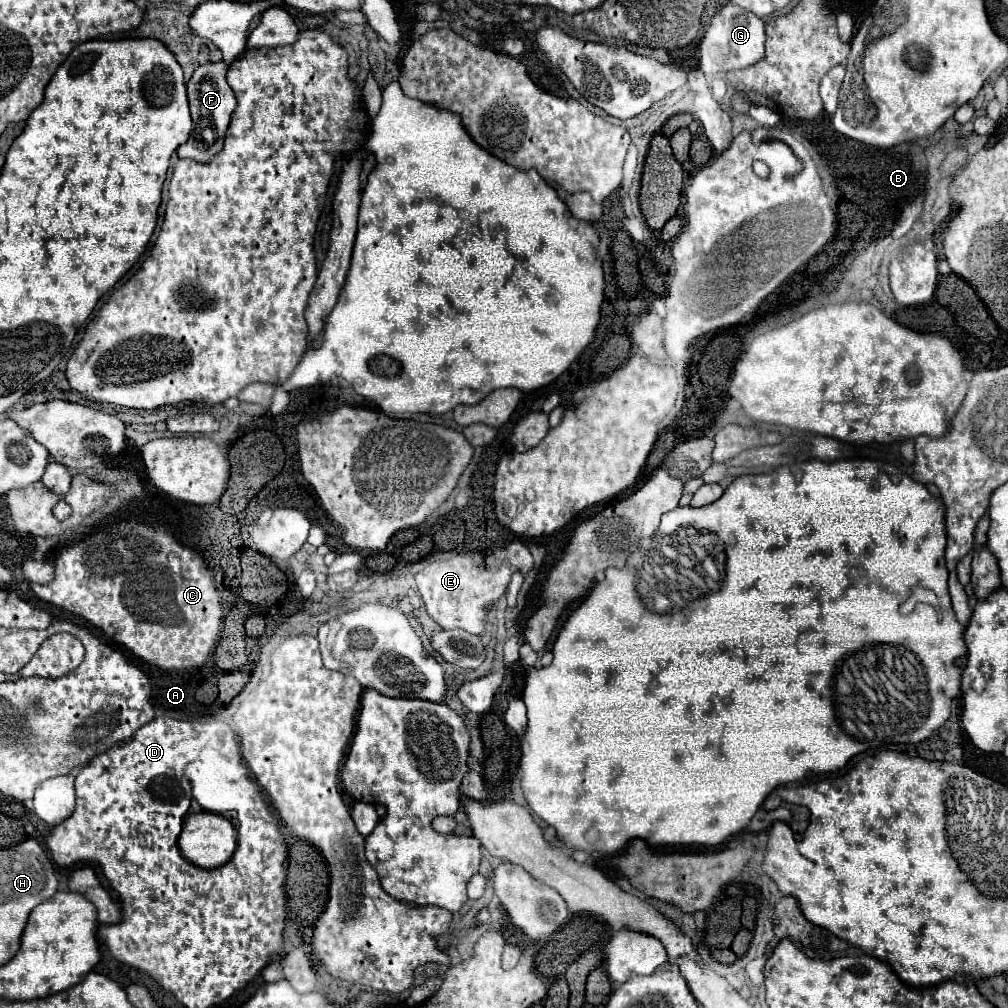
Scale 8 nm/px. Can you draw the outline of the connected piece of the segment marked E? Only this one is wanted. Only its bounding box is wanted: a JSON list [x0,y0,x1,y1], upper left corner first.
[416,540,532,634]

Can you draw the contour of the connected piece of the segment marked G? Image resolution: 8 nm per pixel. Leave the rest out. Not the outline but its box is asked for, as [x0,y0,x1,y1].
[700,4,764,74]

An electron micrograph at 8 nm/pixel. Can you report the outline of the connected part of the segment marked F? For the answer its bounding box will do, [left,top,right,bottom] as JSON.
[178,62,236,162]

